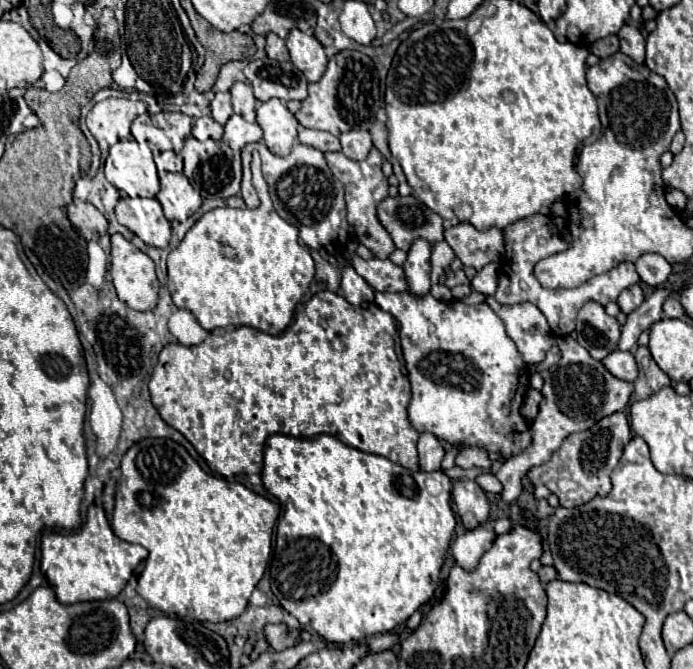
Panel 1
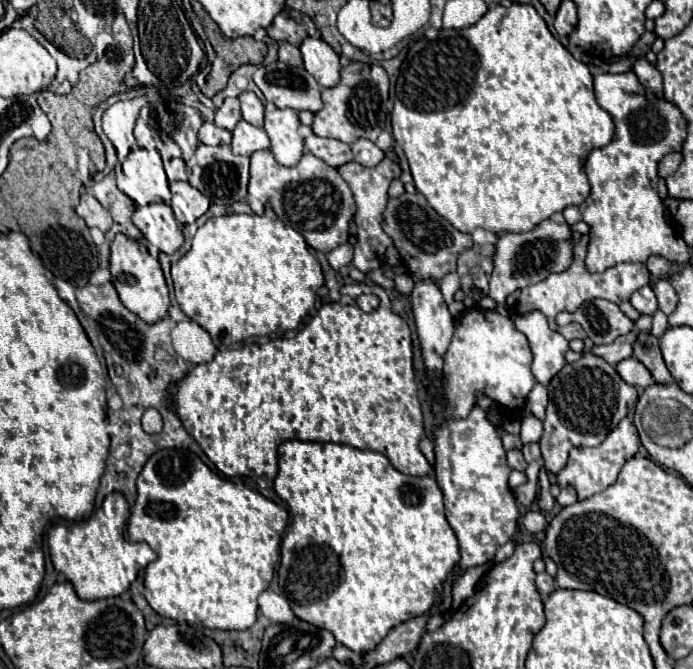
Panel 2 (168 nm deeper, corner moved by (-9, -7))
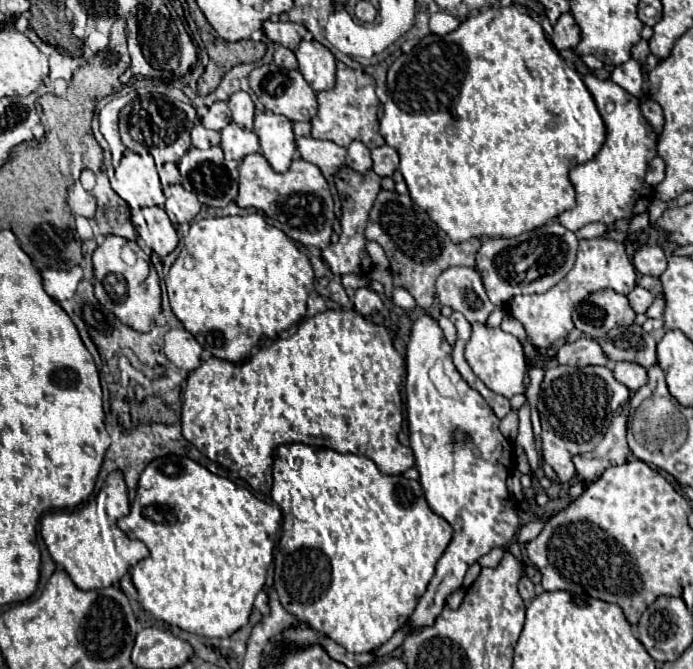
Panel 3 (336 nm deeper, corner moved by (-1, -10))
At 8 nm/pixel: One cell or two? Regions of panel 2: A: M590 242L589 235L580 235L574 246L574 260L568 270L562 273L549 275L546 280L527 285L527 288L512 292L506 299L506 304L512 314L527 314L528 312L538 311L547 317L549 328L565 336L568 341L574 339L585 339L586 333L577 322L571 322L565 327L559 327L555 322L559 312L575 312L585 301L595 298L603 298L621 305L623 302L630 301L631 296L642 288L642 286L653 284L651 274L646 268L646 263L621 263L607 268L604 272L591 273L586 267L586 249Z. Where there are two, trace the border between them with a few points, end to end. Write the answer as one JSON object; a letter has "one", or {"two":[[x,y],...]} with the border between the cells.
{"A":"one"}

